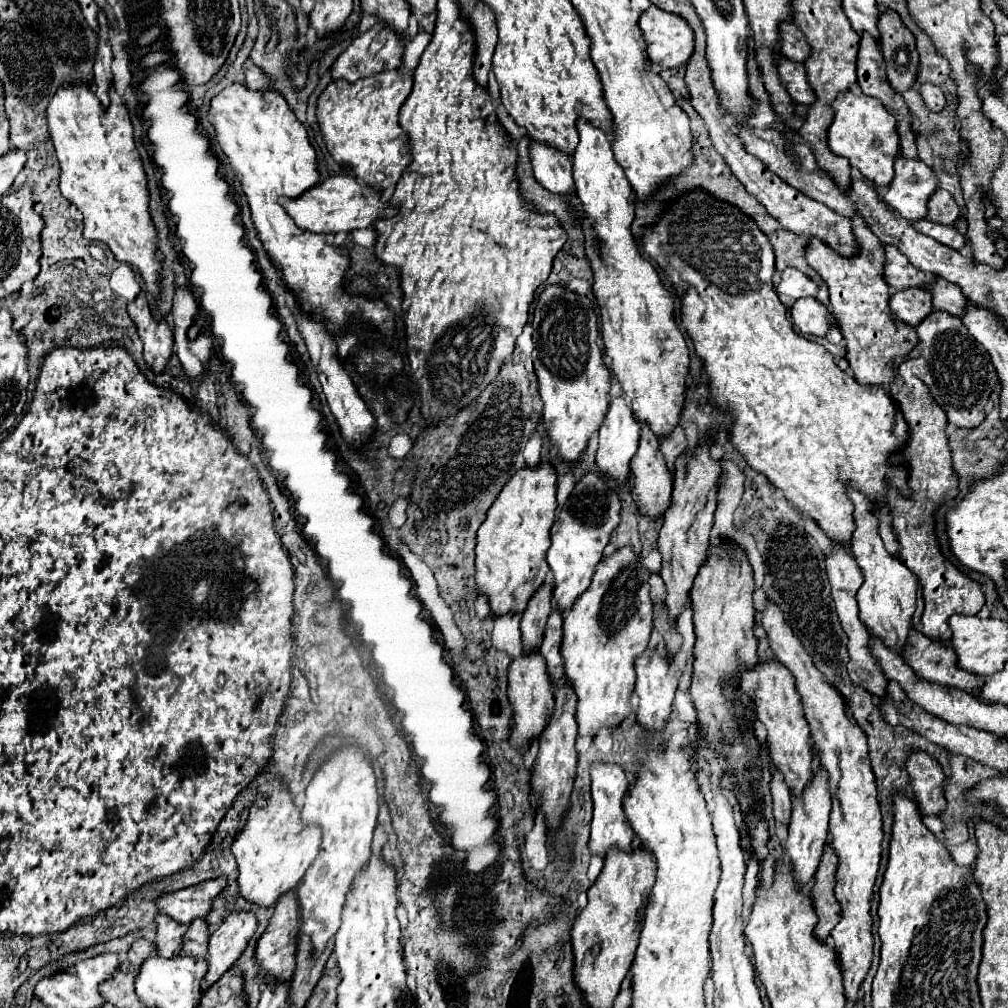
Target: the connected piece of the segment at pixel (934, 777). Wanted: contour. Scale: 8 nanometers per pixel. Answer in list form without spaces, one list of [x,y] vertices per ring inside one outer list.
[[[913,751],[907,757],[907,773],[913,785],[913,793],[923,815],[939,815],[945,809],[943,783],[945,773],[941,765],[925,751]]]

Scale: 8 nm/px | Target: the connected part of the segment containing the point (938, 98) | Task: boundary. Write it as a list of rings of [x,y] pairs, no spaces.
[[[921,85],[921,95],[923,95],[923,101],[929,111],[941,111],[947,105],[943,91],[935,85]]]

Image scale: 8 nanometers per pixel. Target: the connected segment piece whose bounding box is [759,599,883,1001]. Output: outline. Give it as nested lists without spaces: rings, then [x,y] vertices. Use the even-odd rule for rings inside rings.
[[[765,599],[765,607],[761,615],[763,617],[759,623],[767,633],[773,655],[795,677],[795,685],[803,701],[805,717],[811,727],[813,745],[819,753],[821,767],[827,771],[829,777],[829,793],[833,803],[829,833],[831,833],[831,847],[839,857],[835,897],[841,903],[841,921],[831,931],[831,939],[835,943],[835,953],[839,959],[839,967],[843,971],[845,995],[849,1001],[855,1001],[873,959],[873,935],[871,935],[873,919],[869,911],[871,911],[871,893],[873,893],[873,885],[881,861],[881,841],[883,841],[881,809],[877,801],[875,775],[871,771],[871,761],[867,751],[867,737],[863,729],[855,723],[853,715],[847,711],[847,705],[843,697],[837,693],[837,689],[833,689],[825,681],[821,671],[813,667],[813,661],[805,653],[801,641],[797,641],[789,625],[785,625],[781,609],[777,609],[773,601]]]

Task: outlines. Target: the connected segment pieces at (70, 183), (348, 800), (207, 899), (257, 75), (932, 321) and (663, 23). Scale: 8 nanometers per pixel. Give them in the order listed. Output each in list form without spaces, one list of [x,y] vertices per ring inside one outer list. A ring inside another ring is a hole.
[[[99,9],[97,19],[99,33],[97,57],[93,65],[93,91],[83,81],[71,81],[57,89],[47,107],[49,137],[53,141],[61,167],[59,189],[65,199],[69,199],[83,213],[83,237],[89,241],[105,243],[113,251],[117,261],[135,267],[145,279],[147,289],[153,295],[159,295],[157,277],[161,265],[155,255],[157,241],[155,227],[149,215],[147,177],[133,141],[133,125],[129,119],[127,105],[121,101],[119,93],[115,91],[115,85],[109,87],[109,83],[113,81],[113,51],[107,37],[109,19],[105,9]]]
[[[339,749],[329,757],[305,791],[305,807],[301,811],[301,821],[305,825],[317,823],[323,831],[323,843],[319,857],[307,869],[303,881],[297,887],[297,899],[301,907],[301,929],[299,937],[307,935],[313,945],[313,957],[317,959],[329,939],[341,925],[341,911],[347,901],[349,887],[353,887],[355,877],[363,871],[371,857],[371,839],[377,825],[377,789],[375,775],[367,757],[355,749]],[[321,867],[327,867],[325,871]]]
[[[225,877],[203,881],[189,889],[179,889],[177,893],[163,893],[157,897],[155,905],[161,913],[169,915],[177,923],[189,925],[197,917],[205,917],[211,909],[211,899],[225,889]]]
[[[247,59],[243,63],[243,73],[245,73],[245,83],[249,85],[249,89],[255,89],[255,91],[261,89],[263,91],[263,89],[271,87],[271,83],[263,79],[263,71],[251,59]]]
[[[937,277],[937,285],[929,289],[933,297],[933,309],[943,309],[943,311],[933,311],[921,325],[917,325],[917,335],[919,343],[911,351],[913,357],[923,357],[927,363],[927,373],[925,373],[925,383],[931,389],[933,399],[941,405],[941,409],[947,413],[949,423],[957,427],[977,427],[985,419],[985,405],[999,383],[997,371],[993,369],[991,357],[985,351],[983,345],[977,345],[965,325],[961,323],[961,313],[963,307],[967,305],[967,299],[963,297],[961,289],[957,285]]]
[[[651,5],[639,17],[639,27],[647,43],[647,55],[661,69],[679,67],[693,53],[693,29],[683,17]]]

